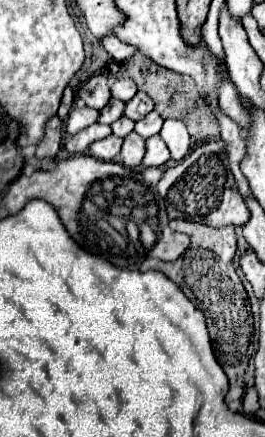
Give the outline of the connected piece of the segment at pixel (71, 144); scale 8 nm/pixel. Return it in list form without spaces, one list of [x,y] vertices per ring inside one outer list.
[[[93,123],[93,125],[81,129],[77,135],[67,137],[67,141],[65,141],[65,149],[67,149],[71,155],[87,153],[87,147],[89,147],[93,141],[103,139],[103,137],[109,137],[109,135],[111,135],[111,127],[109,127],[109,125]]]

